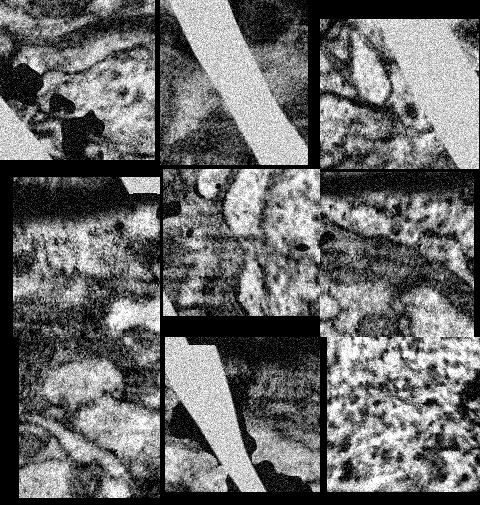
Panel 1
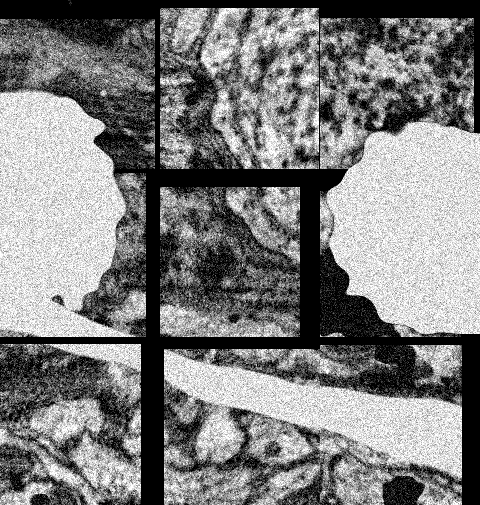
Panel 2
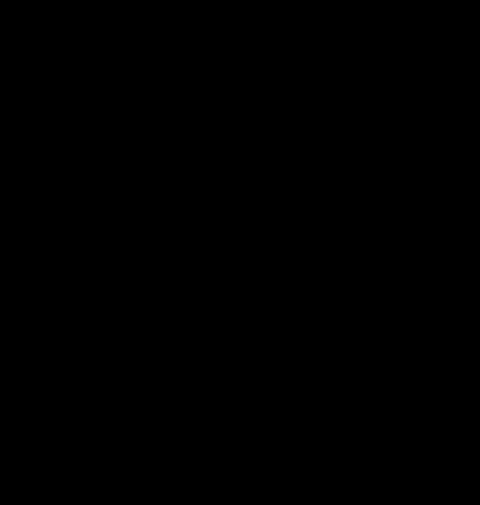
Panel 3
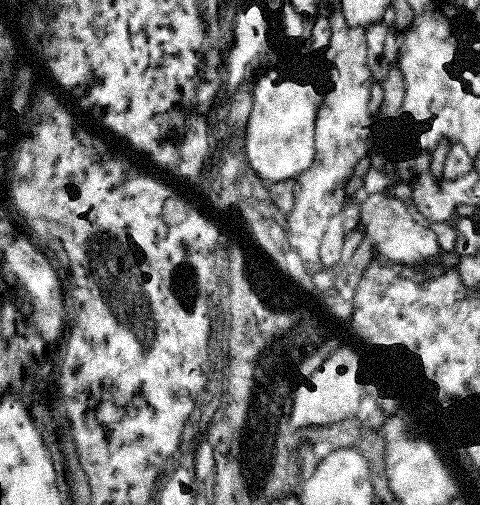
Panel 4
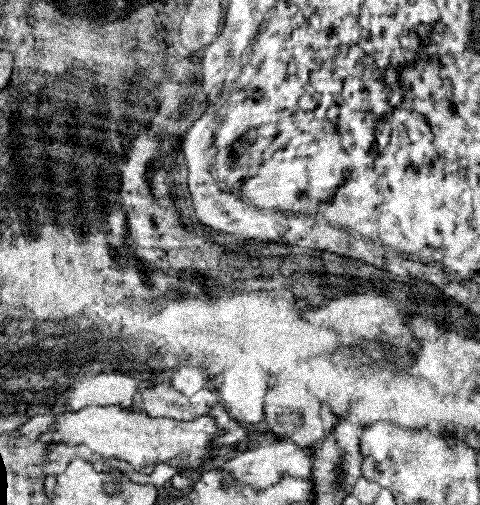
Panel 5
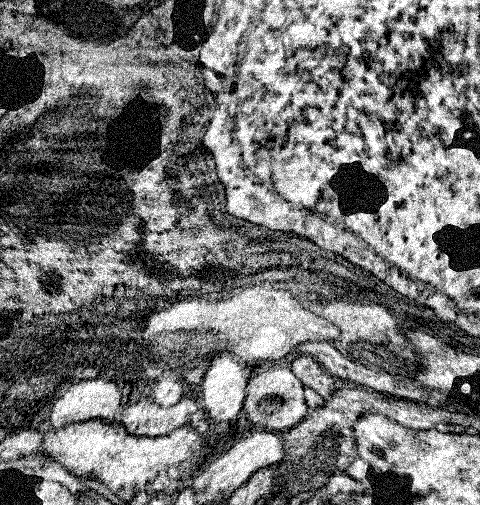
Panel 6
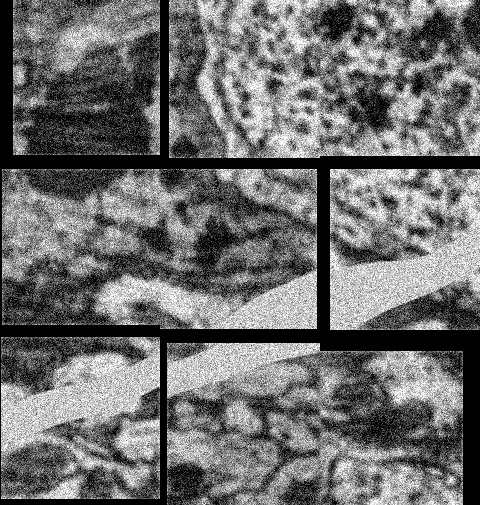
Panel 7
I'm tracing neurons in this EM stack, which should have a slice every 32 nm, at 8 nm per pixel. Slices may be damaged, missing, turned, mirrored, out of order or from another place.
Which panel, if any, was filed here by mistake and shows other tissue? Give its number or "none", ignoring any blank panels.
4

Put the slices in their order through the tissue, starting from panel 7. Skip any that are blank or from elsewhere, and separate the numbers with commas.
7, 2, 1, 6, 5

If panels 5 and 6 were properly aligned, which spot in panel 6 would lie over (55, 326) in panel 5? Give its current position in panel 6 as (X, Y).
(53, 318)

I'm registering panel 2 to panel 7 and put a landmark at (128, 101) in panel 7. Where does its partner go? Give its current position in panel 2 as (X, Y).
(116, 133)

